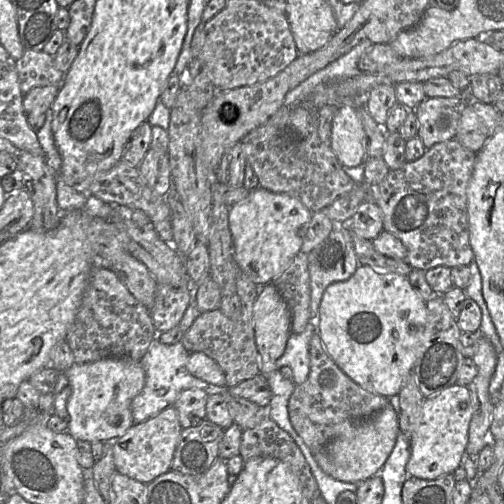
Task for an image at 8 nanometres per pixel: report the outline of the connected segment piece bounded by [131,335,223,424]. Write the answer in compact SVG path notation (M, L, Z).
M158 335L152 341L147 353L140 364L145 370L146 382L143 390L132 400L131 411L134 423L144 422L158 415L167 407L173 407L174 403L184 390L203 389L210 395L210 389L223 388L212 386L207 382L191 375L186 368L191 353L181 342L167 345L159 341Z

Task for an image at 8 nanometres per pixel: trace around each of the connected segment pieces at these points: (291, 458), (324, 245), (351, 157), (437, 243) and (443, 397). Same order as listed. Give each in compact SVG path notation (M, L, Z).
M268 415L254 428L243 431L240 455L244 462L258 457L277 458L289 465L299 480L303 495L309 501L321 495L299 446Z
M333 223L329 236L308 257L310 274L310 318L319 316L325 289L335 281L350 278L359 266L352 232L342 223Z
M345 104L337 109L330 146L342 167L356 167L365 160L364 130L353 105Z
M456 139L436 143L415 161L406 161L399 169L389 170L378 185L370 186L370 198L383 212L385 231L397 236L407 248L406 261L412 269L429 270L437 266L469 266L474 260L470 245L466 189L476 160L475 152Z
M453 384L425 398L418 425L410 438L410 457L406 465L408 476L434 480L453 473L461 465L462 455L468 444L472 414L472 401L467 386Z

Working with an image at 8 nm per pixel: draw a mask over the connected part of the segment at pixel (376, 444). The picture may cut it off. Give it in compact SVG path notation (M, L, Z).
M388 403L382 410L363 420L345 420L333 425L333 438L324 453L313 456L322 470L331 477L358 484L376 474L385 464L399 433L399 416Z

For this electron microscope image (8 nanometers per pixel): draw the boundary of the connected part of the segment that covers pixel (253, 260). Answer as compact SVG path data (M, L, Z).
M262 187L250 190L246 198L229 207L236 264L255 284L273 283L299 252L302 227L310 221L313 212L294 196Z

